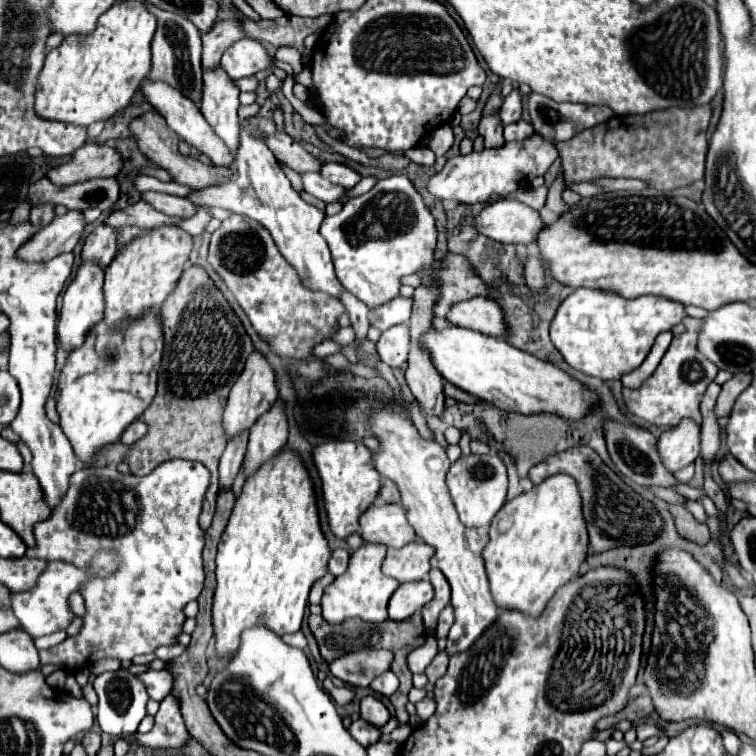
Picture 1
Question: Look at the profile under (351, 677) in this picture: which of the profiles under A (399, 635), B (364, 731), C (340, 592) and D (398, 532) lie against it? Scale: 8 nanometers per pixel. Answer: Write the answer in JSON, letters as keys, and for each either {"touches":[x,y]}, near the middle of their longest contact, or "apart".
{"A":{"touches":[368,647]},"B":"apart","C":"apart","D":"apart"}

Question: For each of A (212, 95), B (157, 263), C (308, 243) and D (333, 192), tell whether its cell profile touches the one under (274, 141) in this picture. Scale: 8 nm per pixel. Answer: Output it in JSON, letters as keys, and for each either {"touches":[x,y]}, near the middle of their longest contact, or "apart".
{"A":"apart","B":"apart","C":{"touches":[271,150]},"D":{"touches":[310,171]}}

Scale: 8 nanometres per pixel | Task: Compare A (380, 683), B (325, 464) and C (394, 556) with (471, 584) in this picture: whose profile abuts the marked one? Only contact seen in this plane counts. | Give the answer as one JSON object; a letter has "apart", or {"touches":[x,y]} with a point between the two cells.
{"A":"apart","B":{"touches":[375,466]},"C":{"touches":[432,548]}}

